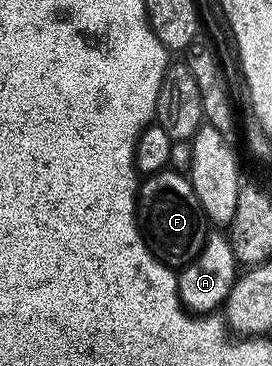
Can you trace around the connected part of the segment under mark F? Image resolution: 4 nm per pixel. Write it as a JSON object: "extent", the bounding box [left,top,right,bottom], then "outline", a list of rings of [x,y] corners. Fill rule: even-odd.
{"extent":[135,170,209,270],"outline":[[[174,170],[154,172],[138,185],[135,217],[139,225],[145,225],[142,229],[143,241],[151,247],[151,253],[172,270],[184,268],[193,262],[209,235],[208,221],[201,210],[201,202],[197,202],[197,194],[190,179]]]}

